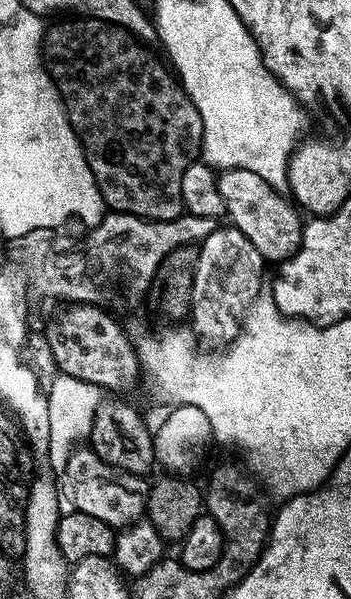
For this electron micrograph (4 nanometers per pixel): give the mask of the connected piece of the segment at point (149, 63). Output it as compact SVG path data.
M82 17L68 19L71 19L68 23L59 23L56 27L48 26L46 28L43 36L43 57L47 71L51 74L51 80L57 85L59 96L63 98L63 103L67 106L67 116L73 125L79 144L83 147L87 164L93 173L96 185L99 187L104 204L112 212L136 215L139 219L150 219L153 223L173 221L178 215L184 214L183 198L181 197L181 177L185 177L185 169L189 169L189 165L196 162L203 145L201 113L197 113L193 101L173 78L172 72L166 66L163 68L151 56L152 52L144 47L138 39L133 38L128 31L100 19L85 19Z

